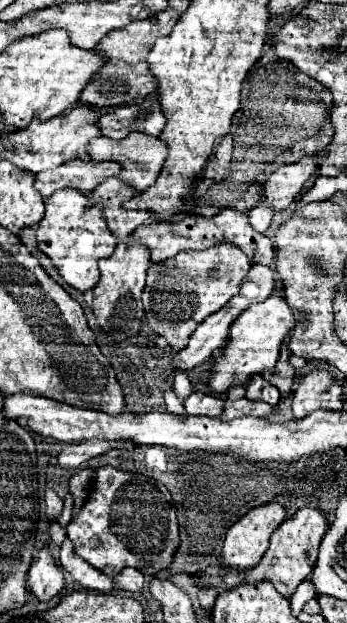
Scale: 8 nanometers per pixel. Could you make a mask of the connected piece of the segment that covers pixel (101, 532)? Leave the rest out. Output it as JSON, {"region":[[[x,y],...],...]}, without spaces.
{"region":[[[114,466],[96,468],[86,504],[66,530],[76,552],[110,578],[126,566],[134,566],[144,574],[156,574],[172,564],[180,544],[170,490],[158,480]]]}

